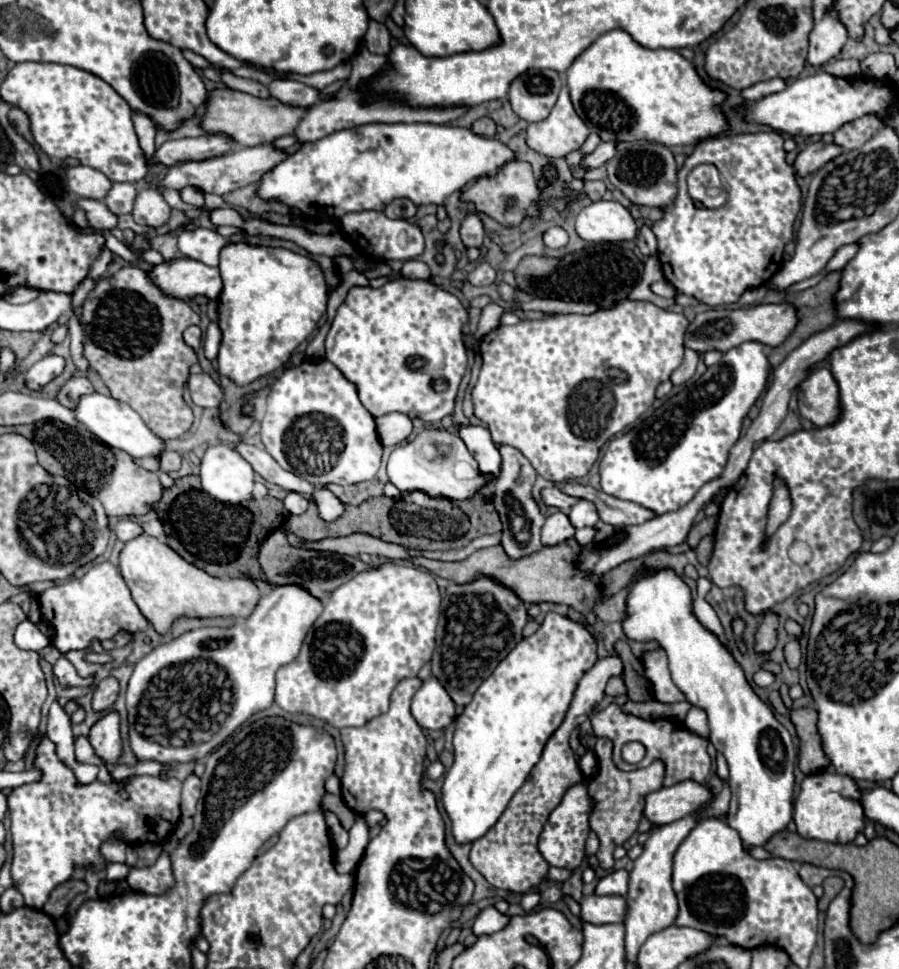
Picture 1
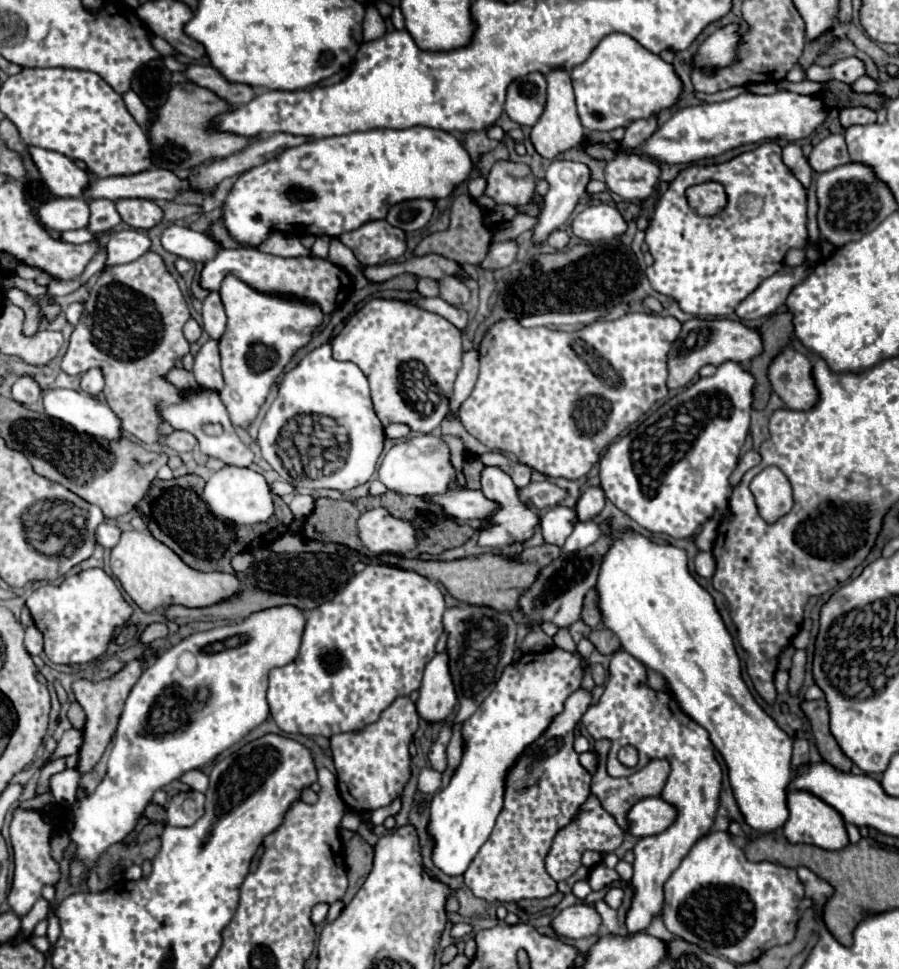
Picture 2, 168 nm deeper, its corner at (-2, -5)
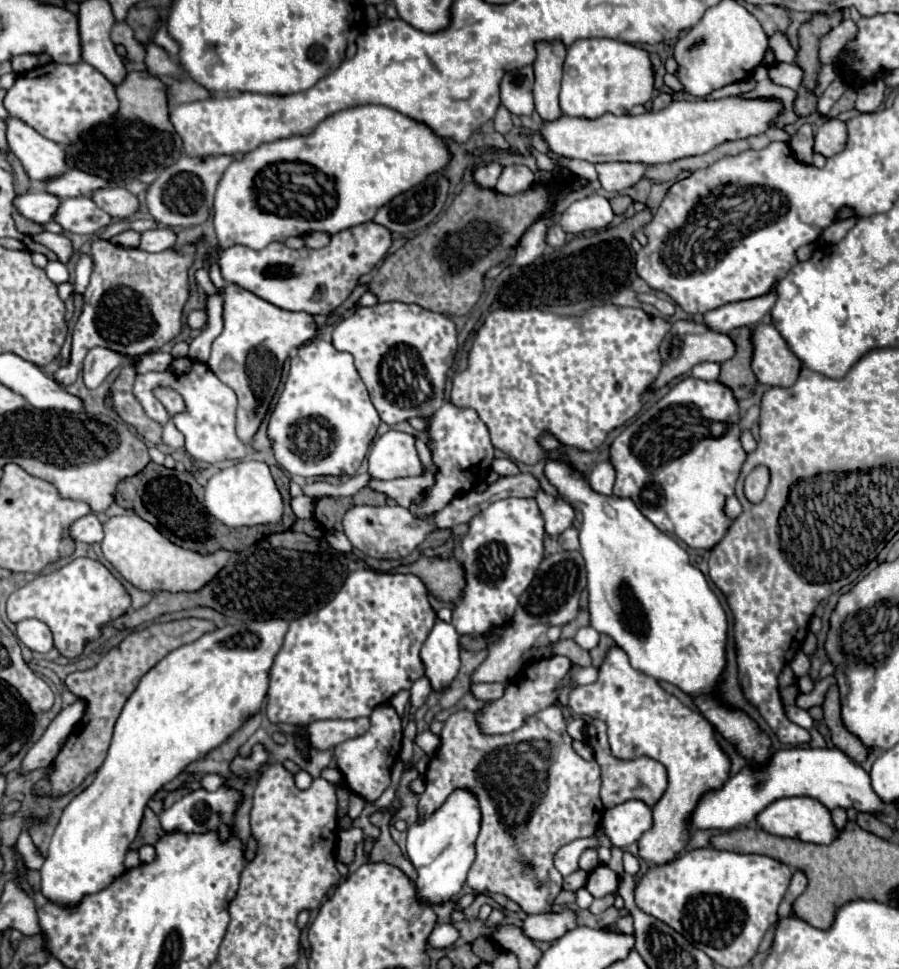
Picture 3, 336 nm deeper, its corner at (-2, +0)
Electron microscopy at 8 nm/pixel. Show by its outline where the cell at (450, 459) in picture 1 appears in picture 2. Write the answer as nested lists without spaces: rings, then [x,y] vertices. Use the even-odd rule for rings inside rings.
[[[420,434],[416,438],[410,438],[406,442],[396,444],[384,458],[378,468],[380,482],[398,494],[410,494],[410,496],[432,496],[432,494],[444,494],[452,486],[456,486],[458,470],[452,464],[452,456],[448,450],[448,444],[434,434]]]

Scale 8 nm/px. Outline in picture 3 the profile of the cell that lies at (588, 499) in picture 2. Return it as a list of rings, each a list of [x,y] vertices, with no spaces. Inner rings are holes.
[[[610,459],[596,463],[588,477],[590,477],[590,485],[594,485],[594,489],[598,489],[598,493],[606,493],[606,495],[612,493],[616,471],[614,471],[614,465],[610,463]]]

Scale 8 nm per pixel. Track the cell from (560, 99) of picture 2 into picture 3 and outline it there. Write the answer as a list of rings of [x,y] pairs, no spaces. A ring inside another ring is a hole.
[[[538,41],[534,61],[534,105],[544,121],[560,117],[558,113],[558,89],[562,79],[562,61],[566,59],[566,47],[560,41]]]

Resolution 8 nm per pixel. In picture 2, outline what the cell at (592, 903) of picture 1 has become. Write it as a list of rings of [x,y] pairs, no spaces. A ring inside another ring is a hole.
[[[574,904],[556,916],[552,920],[552,926],[556,930],[556,936],[576,940],[598,934],[602,926],[602,918],[598,910],[590,904]]]

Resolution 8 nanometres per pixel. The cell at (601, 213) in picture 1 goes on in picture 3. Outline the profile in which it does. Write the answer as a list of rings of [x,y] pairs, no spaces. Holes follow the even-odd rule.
[[[588,195],[580,201],[574,201],[562,215],[560,227],[566,233],[582,233],[590,229],[604,229],[614,219],[612,207],[602,195]]]

